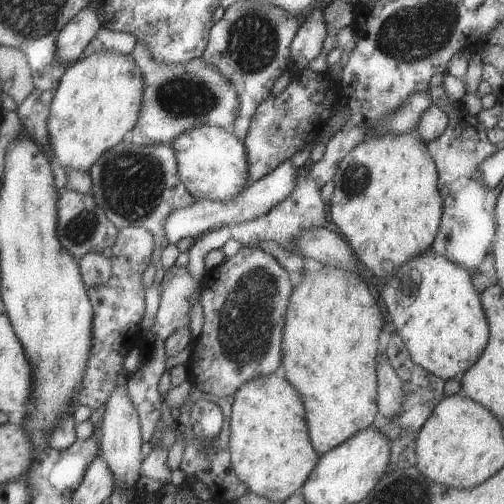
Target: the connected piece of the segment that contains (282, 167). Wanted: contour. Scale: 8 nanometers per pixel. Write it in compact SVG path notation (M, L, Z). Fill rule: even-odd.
M291 159L281 162L270 174L248 184L236 197L225 201L199 199L193 205L173 210L165 222L165 235L170 243L177 243L185 238L199 238L206 232L250 220L266 214L275 204L282 202L294 190L298 168L292 165Z

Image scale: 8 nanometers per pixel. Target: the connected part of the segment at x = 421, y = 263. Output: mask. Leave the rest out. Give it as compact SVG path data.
M424 252L395 270L380 293L414 364L444 380L462 376L489 341L489 324L473 276L446 257Z

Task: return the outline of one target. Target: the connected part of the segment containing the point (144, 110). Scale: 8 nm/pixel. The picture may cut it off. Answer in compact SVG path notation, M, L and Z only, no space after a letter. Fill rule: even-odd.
M136 41L130 56L139 66L145 82L139 117L129 134L134 144L170 144L180 133L202 125L227 130L233 128L241 107L237 90L218 68L207 63L203 57L178 64L159 63L154 60L144 41Z

